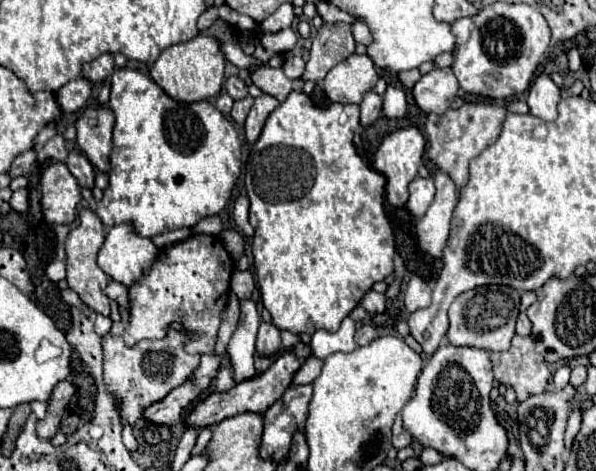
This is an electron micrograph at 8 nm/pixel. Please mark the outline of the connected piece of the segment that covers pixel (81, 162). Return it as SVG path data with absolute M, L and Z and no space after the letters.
M77 150L69 152L67 168L69 168L69 172L77 178L79 186L89 188L89 190L95 186L95 168L91 166L91 162L87 160L85 154L81 154L81 152L77 152Z

